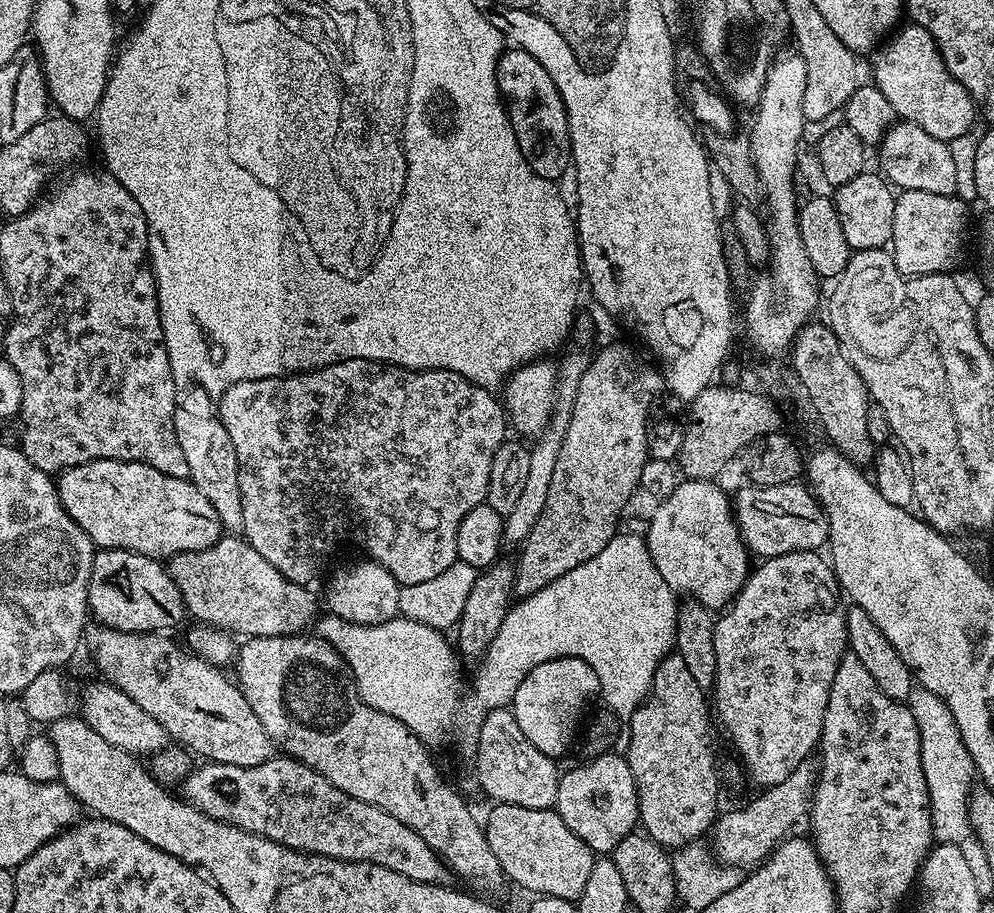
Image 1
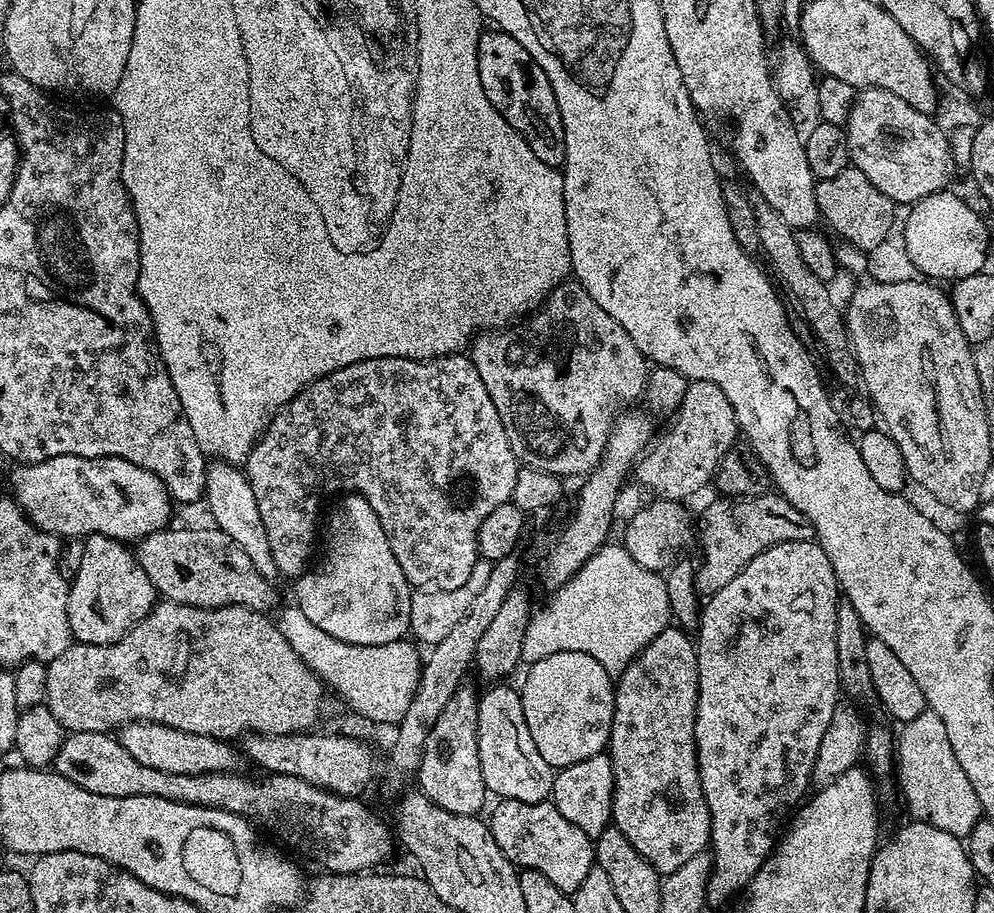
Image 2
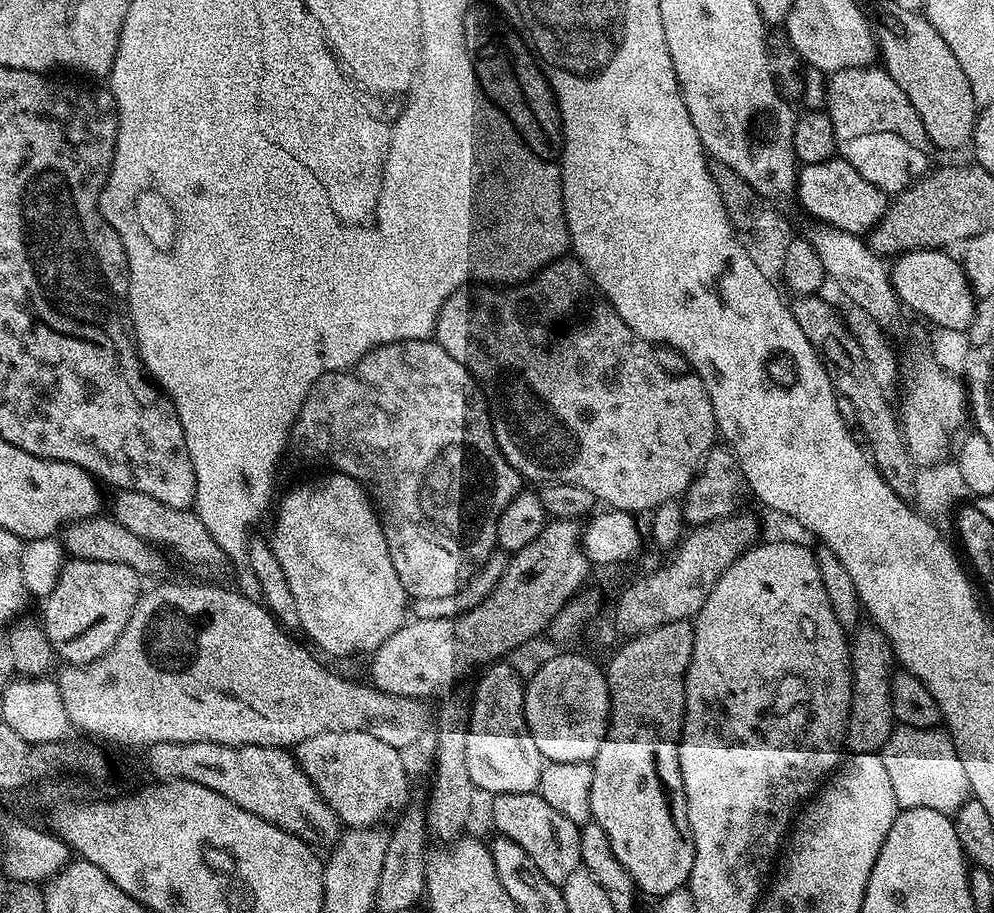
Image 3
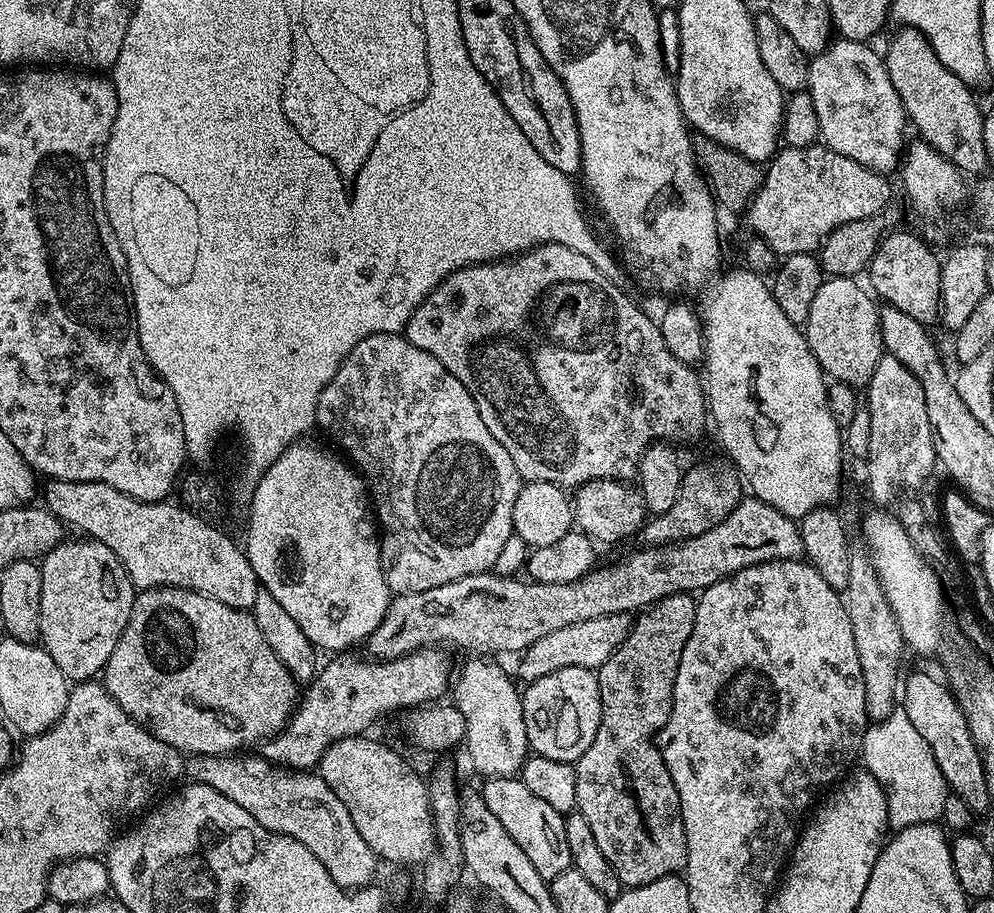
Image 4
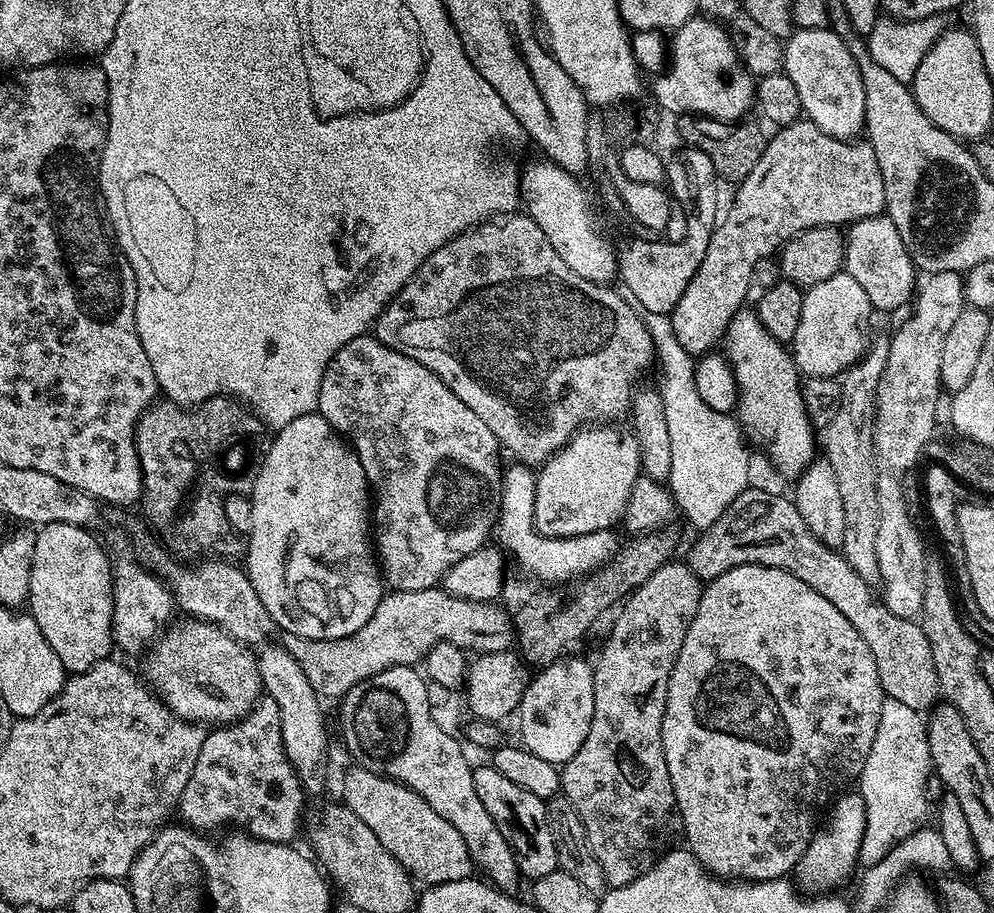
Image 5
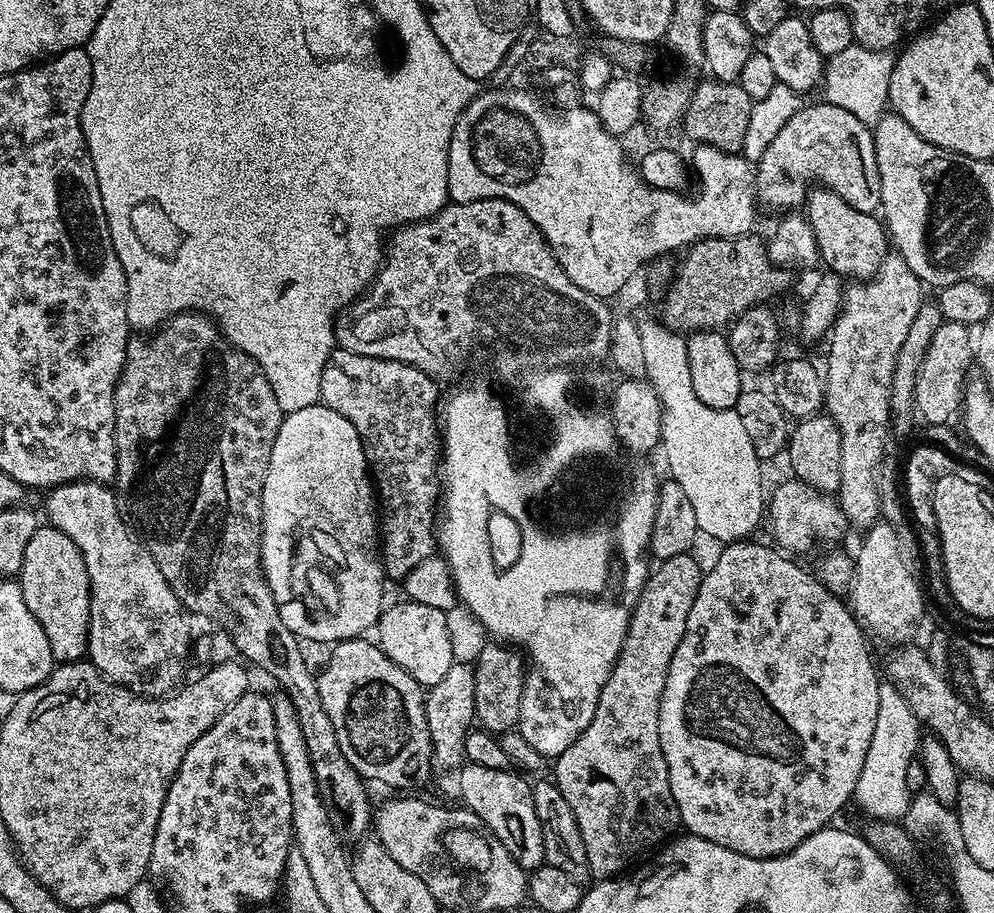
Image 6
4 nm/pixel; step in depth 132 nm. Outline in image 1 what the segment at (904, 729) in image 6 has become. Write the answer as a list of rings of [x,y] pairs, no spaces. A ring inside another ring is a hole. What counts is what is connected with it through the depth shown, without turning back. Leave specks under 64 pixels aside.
[[[913,687],[906,703],[914,714],[914,722],[918,722],[922,774],[926,778],[926,790],[930,798],[932,839],[936,844],[967,845],[968,836],[970,840],[973,835],[968,797],[974,791],[974,765],[972,755],[962,742],[958,722],[954,722],[954,714],[950,714],[947,702],[925,688]]]

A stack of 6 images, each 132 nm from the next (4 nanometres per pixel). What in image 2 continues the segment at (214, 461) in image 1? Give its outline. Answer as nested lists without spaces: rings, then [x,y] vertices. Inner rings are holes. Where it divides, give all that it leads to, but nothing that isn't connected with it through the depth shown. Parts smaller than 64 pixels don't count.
[[[212,462],[208,465],[208,477],[204,487],[204,500],[208,512],[212,515],[211,523],[220,528],[246,553],[250,562],[267,580],[275,581],[278,573],[274,566],[274,554],[270,554],[270,538],[266,538],[266,526],[262,526],[262,514],[258,514],[258,502],[250,486],[247,475],[237,465]]]

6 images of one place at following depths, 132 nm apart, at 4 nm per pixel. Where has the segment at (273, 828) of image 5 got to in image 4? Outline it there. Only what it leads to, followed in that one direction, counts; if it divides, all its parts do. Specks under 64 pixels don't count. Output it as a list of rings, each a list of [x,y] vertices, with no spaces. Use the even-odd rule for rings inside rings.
[[[429,646],[426,648],[419,648],[418,650],[414,650],[413,652],[407,652],[405,656],[399,656],[398,658],[394,658],[393,660],[378,660],[375,658],[365,658],[363,655],[360,656],[352,656],[356,654],[336,654],[331,657],[332,660],[328,665],[321,667],[319,671],[317,671],[316,675],[312,677],[310,683],[307,685],[308,688],[303,689],[302,695],[299,697],[298,703],[292,713],[291,716],[288,717],[288,725],[283,728],[282,731],[277,732],[275,736],[269,736],[267,740],[263,741],[262,744],[262,755],[264,759],[271,760],[274,764],[279,764],[289,770],[312,770],[317,767],[320,763],[320,759],[322,758],[322,754],[325,750],[328,749],[334,742],[341,740],[342,738],[350,738],[351,736],[358,736],[369,731],[368,727],[371,726],[372,723],[375,722],[376,719],[379,718],[380,712],[392,712],[398,708],[401,710],[407,710],[409,708],[415,708],[417,706],[423,706],[429,702],[436,702],[441,699],[440,696],[444,691],[449,691],[450,681],[454,676],[454,668],[452,672],[452,660],[447,656],[444,652],[445,649],[440,646]]]

